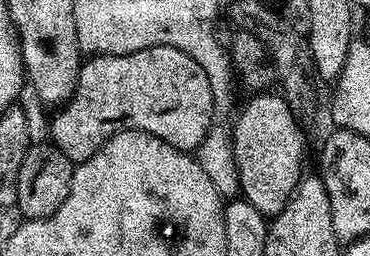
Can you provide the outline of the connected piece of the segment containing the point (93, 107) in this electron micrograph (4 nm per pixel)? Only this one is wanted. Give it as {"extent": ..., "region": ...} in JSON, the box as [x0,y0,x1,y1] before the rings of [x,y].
{"extent":[50,47,216,162],"region":[[[145,47],[125,55],[88,56],[80,64],[77,87],[66,105],[50,118],[50,144],[59,148],[71,162],[89,159],[114,135],[123,129],[145,131],[157,135],[165,143],[184,151],[195,151],[216,120],[213,91],[209,91],[209,78],[197,59],[189,59],[177,47]]]}

